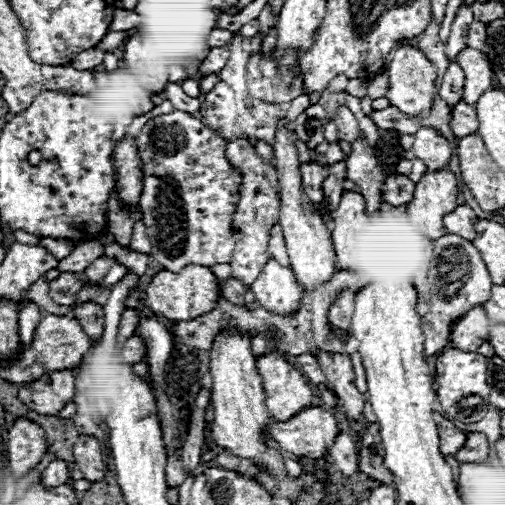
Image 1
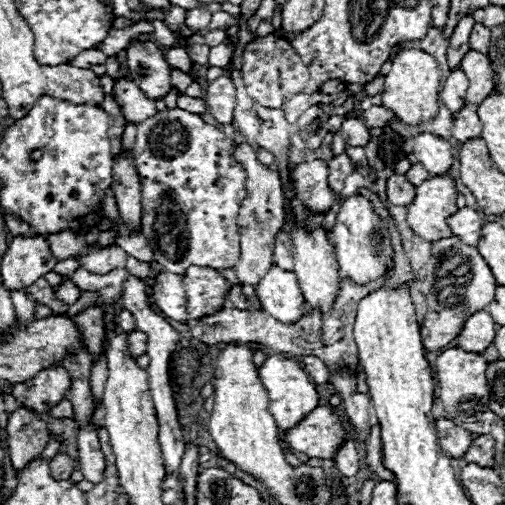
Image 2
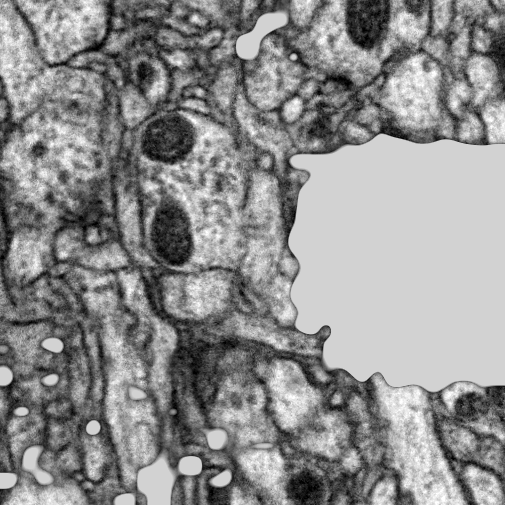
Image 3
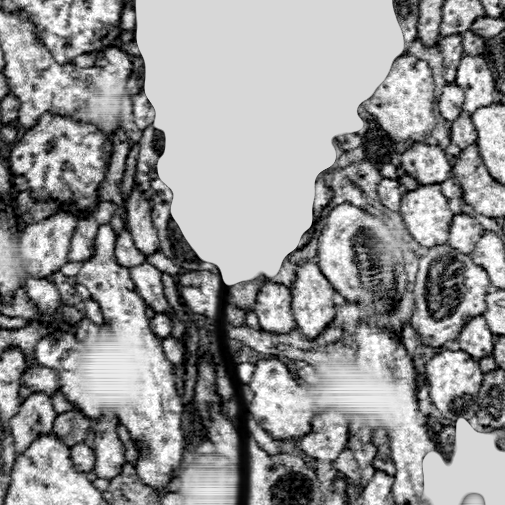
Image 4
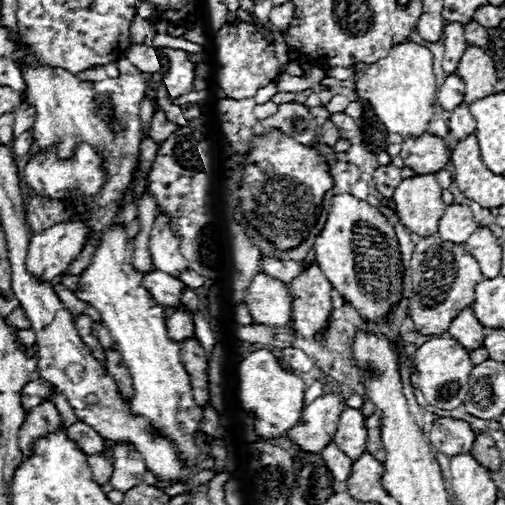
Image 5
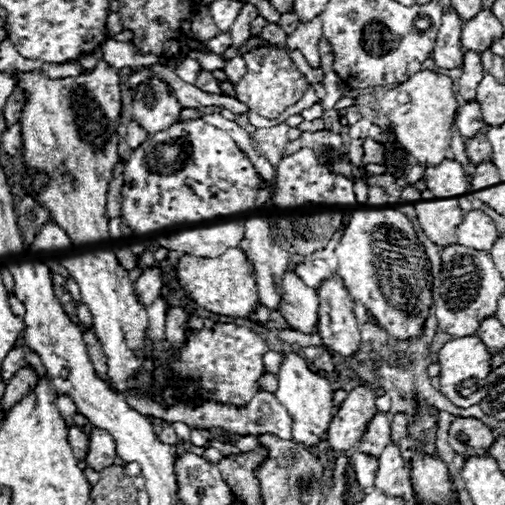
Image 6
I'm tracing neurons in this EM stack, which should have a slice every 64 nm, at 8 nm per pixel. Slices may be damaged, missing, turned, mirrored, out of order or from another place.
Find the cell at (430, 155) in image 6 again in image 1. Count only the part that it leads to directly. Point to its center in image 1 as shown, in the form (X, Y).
(412, 77)

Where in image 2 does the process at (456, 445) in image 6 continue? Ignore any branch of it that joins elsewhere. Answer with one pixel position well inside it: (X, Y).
(454, 440)

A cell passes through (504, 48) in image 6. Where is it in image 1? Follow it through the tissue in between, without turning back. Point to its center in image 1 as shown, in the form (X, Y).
(486, 12)

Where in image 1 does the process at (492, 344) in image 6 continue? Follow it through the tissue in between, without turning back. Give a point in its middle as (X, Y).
(469, 333)

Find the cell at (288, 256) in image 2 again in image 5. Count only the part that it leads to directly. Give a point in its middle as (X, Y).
(287, 271)

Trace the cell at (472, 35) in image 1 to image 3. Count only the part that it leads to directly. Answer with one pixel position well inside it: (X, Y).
(483, 41)

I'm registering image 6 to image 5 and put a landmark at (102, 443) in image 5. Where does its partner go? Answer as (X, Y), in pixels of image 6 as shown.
(76, 419)

